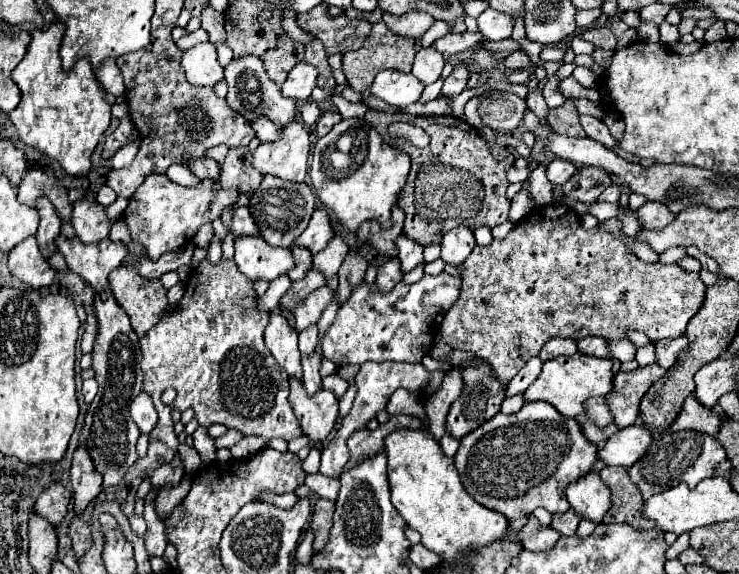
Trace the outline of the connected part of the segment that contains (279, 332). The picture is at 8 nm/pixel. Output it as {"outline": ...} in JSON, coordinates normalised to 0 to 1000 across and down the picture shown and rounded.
{"outline":[[[376,540],[365,544],[365,564],[360,568],[357,596],[368,620],[373,624],[373,631],[387,645],[387,652],[392,659],[409,662],[403,578],[390,568],[387,554]]]}

